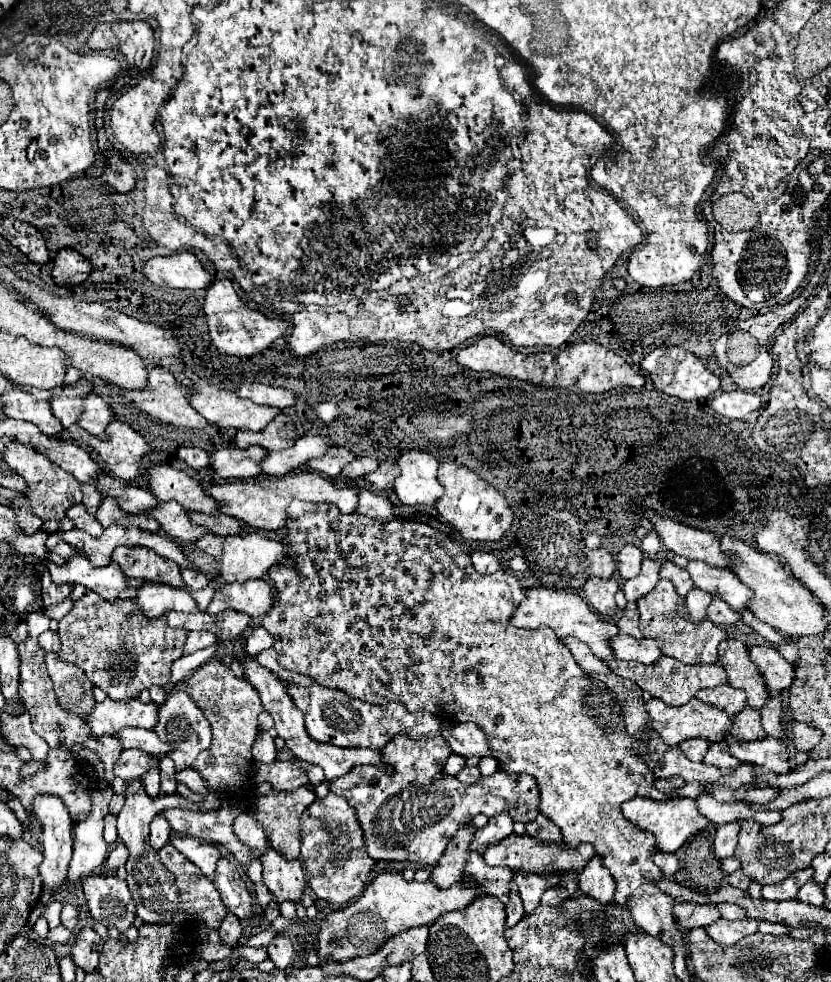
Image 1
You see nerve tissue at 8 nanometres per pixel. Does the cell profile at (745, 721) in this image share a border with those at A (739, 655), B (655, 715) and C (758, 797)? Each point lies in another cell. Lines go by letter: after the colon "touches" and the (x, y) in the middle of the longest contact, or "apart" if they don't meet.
A: touches (752, 707)
B: touches (730, 724)
C: apart

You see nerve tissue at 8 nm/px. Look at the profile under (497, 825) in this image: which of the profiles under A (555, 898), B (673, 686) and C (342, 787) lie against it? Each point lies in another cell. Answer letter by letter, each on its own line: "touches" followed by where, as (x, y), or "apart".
A: apart
B: apart
C: touches (504, 811)

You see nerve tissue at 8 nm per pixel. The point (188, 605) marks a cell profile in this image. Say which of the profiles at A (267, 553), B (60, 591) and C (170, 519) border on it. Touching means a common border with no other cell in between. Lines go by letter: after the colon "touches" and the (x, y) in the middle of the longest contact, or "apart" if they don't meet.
A: apart
B: apart
C: apart

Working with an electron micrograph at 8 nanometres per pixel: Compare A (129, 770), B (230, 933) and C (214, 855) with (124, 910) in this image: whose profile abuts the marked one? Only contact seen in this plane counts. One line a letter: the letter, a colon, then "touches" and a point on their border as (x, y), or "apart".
A: apart
B: apart
C: apart

